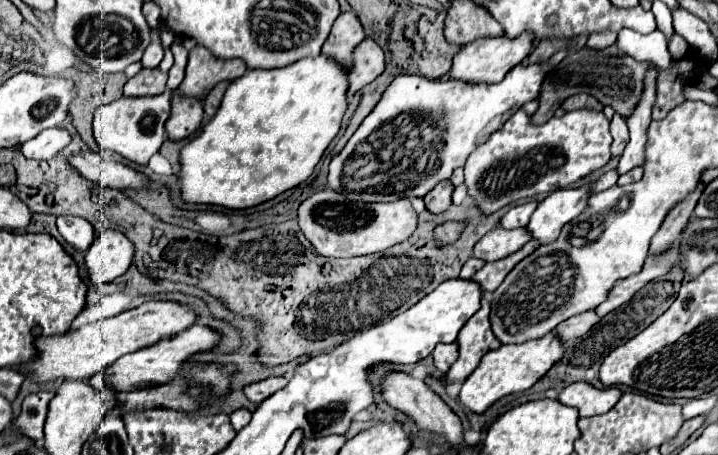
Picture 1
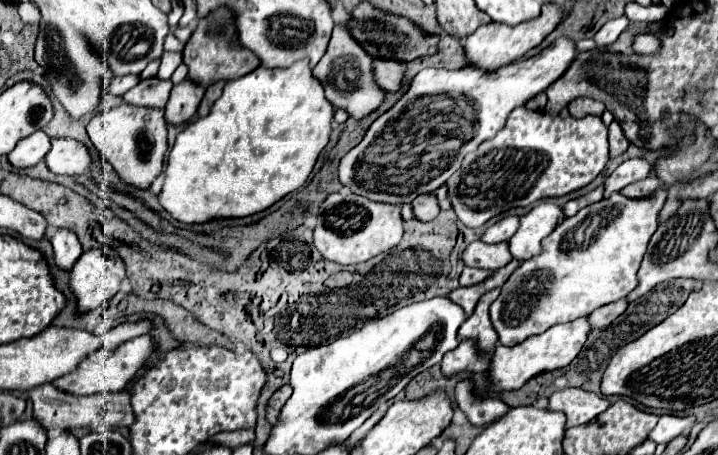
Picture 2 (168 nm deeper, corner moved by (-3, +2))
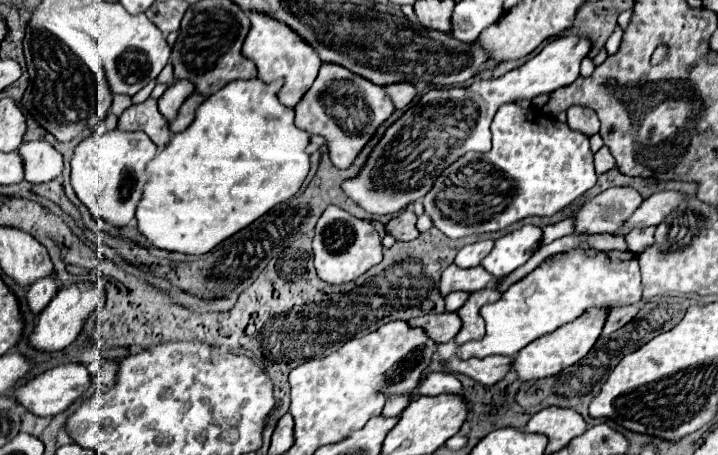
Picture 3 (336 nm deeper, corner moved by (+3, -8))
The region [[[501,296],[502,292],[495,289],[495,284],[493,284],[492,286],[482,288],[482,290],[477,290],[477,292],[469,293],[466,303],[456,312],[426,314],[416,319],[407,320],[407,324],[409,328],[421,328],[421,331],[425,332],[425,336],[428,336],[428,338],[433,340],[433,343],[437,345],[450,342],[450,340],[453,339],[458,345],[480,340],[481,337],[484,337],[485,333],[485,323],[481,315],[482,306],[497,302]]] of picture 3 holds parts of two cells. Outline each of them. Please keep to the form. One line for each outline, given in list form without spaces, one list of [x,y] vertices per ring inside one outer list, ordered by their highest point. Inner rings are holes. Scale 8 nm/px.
[[[495,284],[469,293],[466,303],[455,313],[461,321],[461,328],[453,338],[458,345],[480,340],[484,337],[485,323],[481,315],[482,306],[500,300],[502,292],[495,289]]]
[[[455,312],[426,314],[407,320],[407,324],[409,328],[421,328],[425,336],[437,345],[453,340],[461,328],[460,317]]]

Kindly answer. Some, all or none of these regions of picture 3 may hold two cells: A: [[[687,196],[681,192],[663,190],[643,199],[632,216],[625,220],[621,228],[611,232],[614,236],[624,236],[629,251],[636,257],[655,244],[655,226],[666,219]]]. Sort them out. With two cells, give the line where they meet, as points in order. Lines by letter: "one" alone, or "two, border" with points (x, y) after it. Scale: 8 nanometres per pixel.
A: two, border (654, 227), (633, 228), (624, 236)

